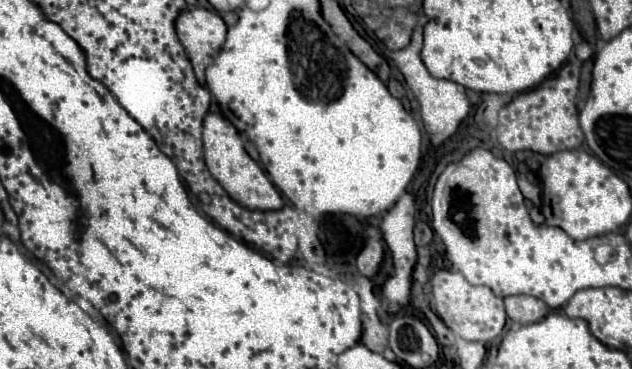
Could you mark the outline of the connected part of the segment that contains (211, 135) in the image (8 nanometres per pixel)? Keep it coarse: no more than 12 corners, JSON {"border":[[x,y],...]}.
{"border":[[204,118],[204,160],[236,204],[278,210],[284,200],[244,150],[232,122]]}

